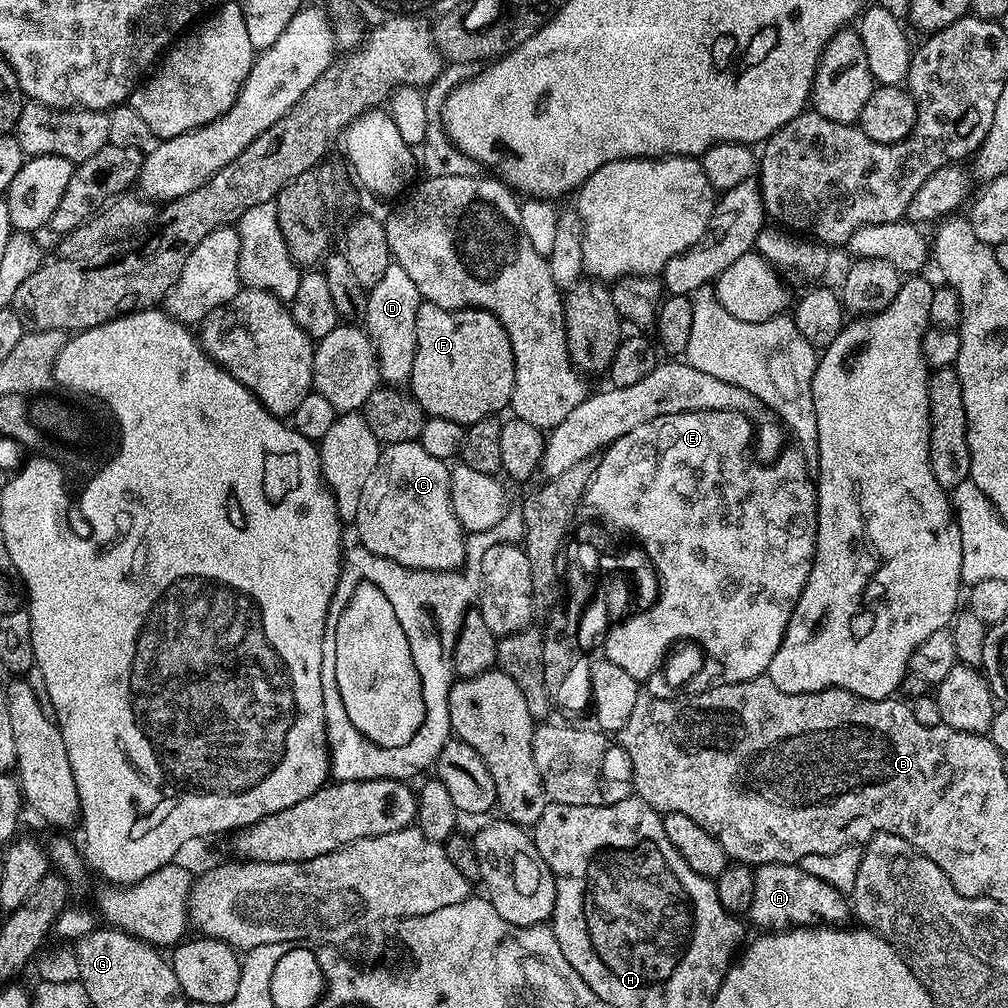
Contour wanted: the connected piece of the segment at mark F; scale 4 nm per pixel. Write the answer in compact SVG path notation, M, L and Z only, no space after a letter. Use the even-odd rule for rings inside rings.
M421 303L410 391L428 416L450 418L450 422L467 426L507 409L513 390L514 350L494 314L481 308L454 309Z

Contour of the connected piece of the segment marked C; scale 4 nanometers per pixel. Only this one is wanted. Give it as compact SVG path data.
M411 440L410 442L398 442L381 447L378 466L374 466L374 471L370 473L370 478L366 478L366 486L362 489L362 498L358 498L358 514L354 521L356 532L360 535L358 540L359 547L370 550L370 554L378 554L390 562L398 562L398 566L406 566L414 570L426 570L427 572L454 572L465 567L464 555L467 554L468 548L464 545L466 533L464 527L458 522L454 514L454 506L450 502L450 468L447 463L422 450L419 442Z

